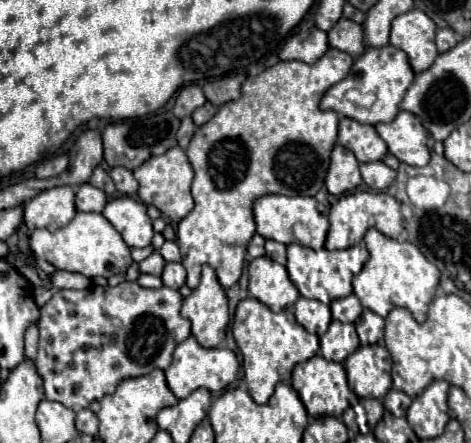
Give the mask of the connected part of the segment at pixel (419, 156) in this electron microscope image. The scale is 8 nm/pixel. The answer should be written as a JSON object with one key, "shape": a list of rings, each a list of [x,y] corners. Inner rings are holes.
{"shape":[[[401,110],[393,122],[375,124],[377,134],[385,140],[389,154],[409,166],[427,166],[431,152],[427,148],[427,130],[411,112]]]}

